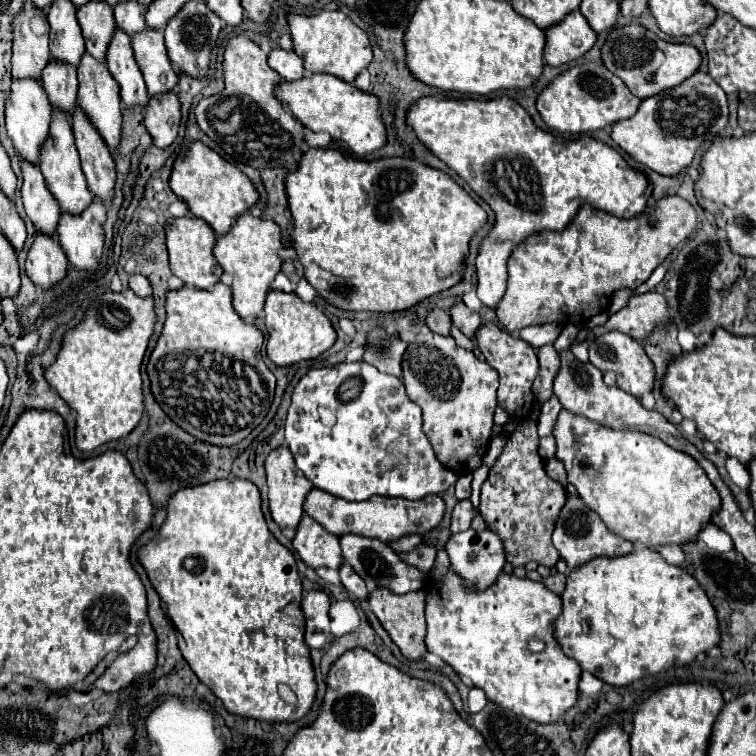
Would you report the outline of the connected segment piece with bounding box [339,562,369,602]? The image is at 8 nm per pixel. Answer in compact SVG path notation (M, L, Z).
M345 562L339 570L341 574L341 580L343 580L343 586L345 590L349 592L351 598L359 600L359 602L367 602L369 598L369 590L365 586L365 582L361 580L361 576L357 576L357 572L353 572L353 568L349 568L349 562Z

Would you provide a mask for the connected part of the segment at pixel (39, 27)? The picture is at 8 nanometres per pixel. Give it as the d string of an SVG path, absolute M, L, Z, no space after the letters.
M27 2L13 28L13 78L41 80L45 66L51 62L47 18Z

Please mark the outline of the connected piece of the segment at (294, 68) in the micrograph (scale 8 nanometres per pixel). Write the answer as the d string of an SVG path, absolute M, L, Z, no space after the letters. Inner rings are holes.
M275 48L269 54L269 66L273 70L277 70L287 82L301 80L305 76L303 60L295 52L287 52L287 50L281 50L281 48Z

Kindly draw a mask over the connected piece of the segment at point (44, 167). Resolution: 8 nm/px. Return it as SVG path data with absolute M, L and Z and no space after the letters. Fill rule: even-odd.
M53 112L53 122L51 122L51 130L49 130L49 148L45 148L45 160L41 160L41 172L45 176L49 192L59 202L61 212L75 214L75 216L85 212L85 208L93 200L93 194L89 192L85 176L81 172L79 152L75 148L71 124L69 124L67 116L57 116L57 112Z

